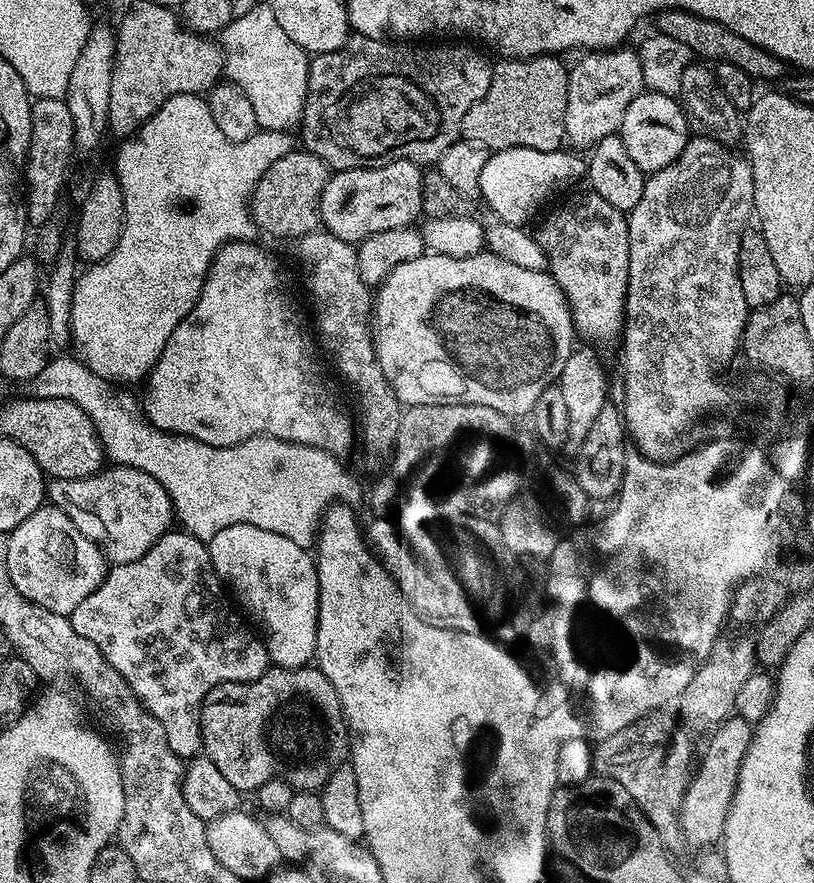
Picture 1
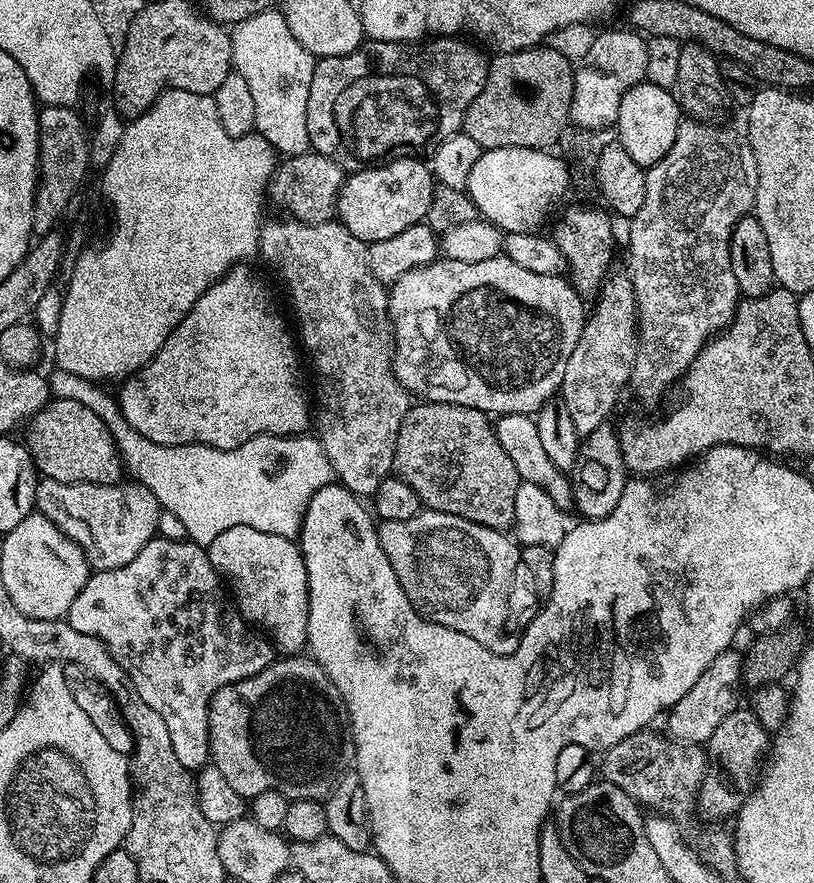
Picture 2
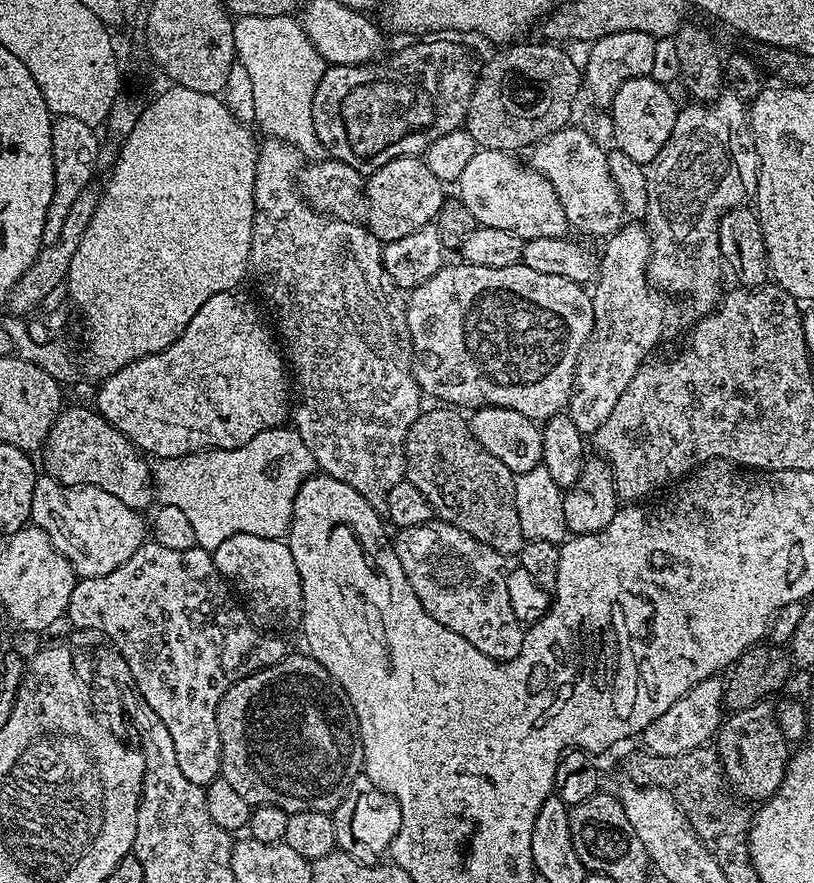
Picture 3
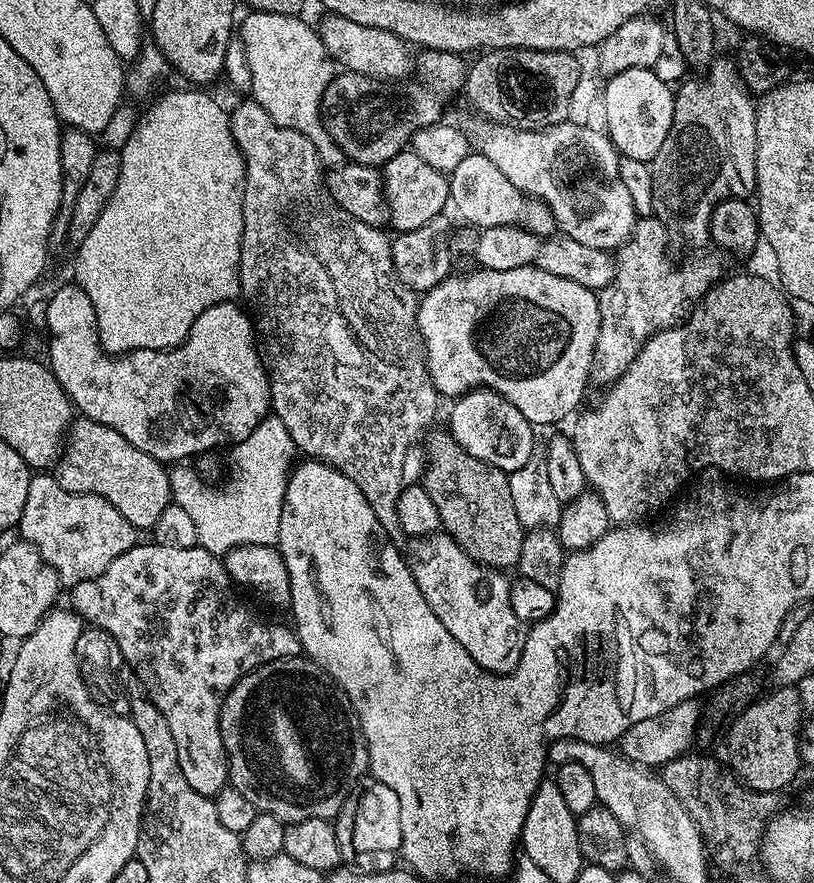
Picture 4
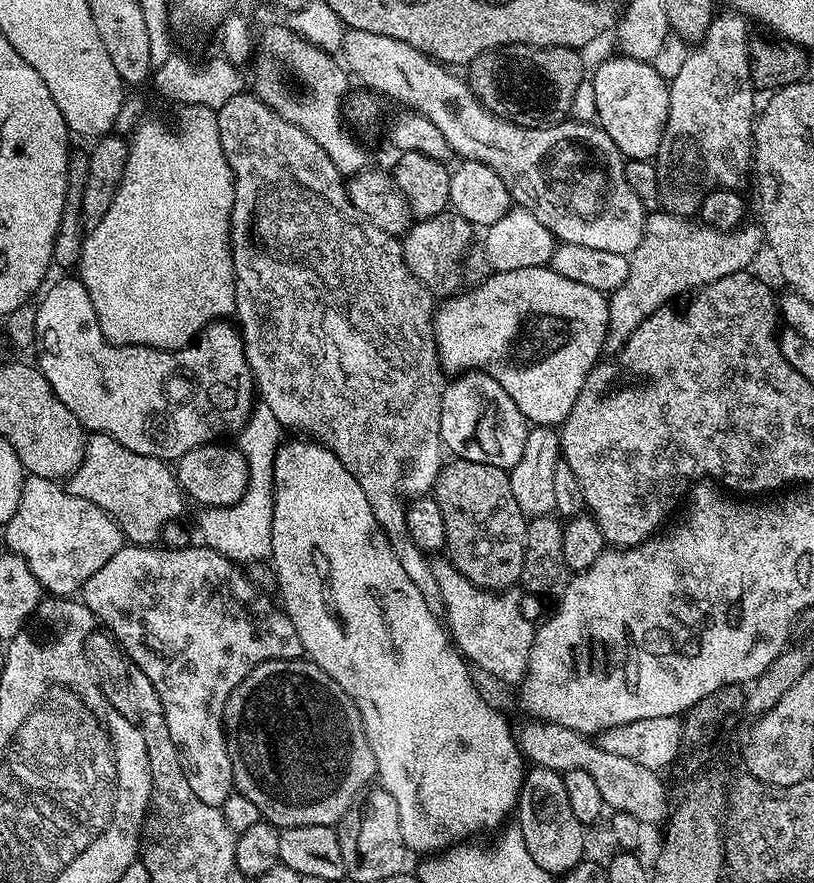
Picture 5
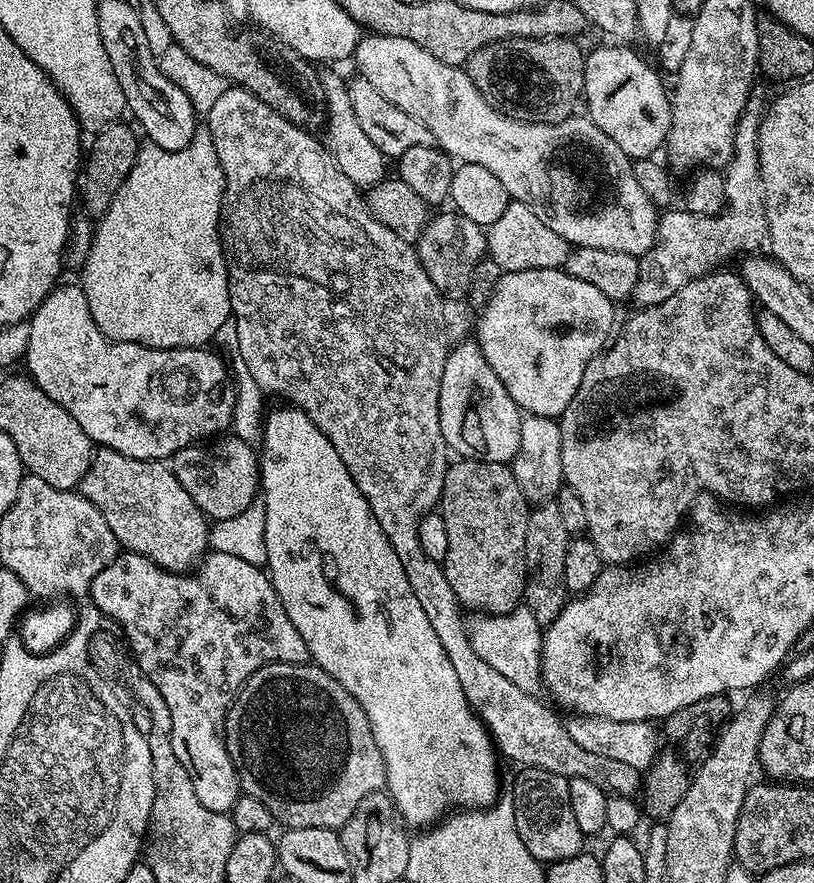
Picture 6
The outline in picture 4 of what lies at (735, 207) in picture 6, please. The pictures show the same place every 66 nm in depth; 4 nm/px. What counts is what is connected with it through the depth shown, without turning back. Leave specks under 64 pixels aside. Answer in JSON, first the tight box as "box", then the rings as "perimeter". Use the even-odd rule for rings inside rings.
{"box":[590,215,729,385],"perimeter":[[[655,215],[642,216],[637,219],[628,241],[615,249],[612,280],[598,292],[600,325],[592,355],[590,380],[593,385],[616,383],[655,332],[687,320],[696,301],[725,279],[729,269],[723,251],[711,250],[679,268],[668,257],[668,239],[670,233],[661,220]]]}

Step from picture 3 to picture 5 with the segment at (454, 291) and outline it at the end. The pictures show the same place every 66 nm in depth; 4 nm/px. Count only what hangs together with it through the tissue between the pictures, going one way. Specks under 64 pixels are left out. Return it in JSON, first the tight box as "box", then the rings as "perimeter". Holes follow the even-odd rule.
{"box":[432,266,608,426],"perimeter":[[[551,266],[543,268],[527,268],[526,270],[510,270],[509,272],[493,271],[478,285],[469,287],[467,290],[461,290],[454,296],[447,297],[444,304],[435,309],[432,317],[432,325],[436,331],[436,349],[440,359],[440,367],[448,374],[459,374],[469,370],[485,372],[514,398],[514,406],[522,410],[522,414],[533,425],[536,426],[560,426],[564,419],[570,414],[590,370],[595,368],[601,359],[600,351],[605,351],[608,343],[608,296],[598,290],[590,290],[590,286],[582,286],[582,282],[570,282],[570,278],[562,278]]]}

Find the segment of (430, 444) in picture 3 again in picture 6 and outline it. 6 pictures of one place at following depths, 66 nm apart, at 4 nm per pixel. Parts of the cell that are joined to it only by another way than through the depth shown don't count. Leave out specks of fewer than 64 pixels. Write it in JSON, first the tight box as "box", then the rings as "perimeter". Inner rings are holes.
{"box":[438,459,530,616],"perimeter":[[[457,459],[449,463],[442,486],[438,511],[446,522],[450,550],[442,561],[444,577],[450,582],[456,599],[465,609],[476,614],[501,616],[512,612],[524,599],[524,551],[526,550],[526,522],[530,505],[507,464]]]}

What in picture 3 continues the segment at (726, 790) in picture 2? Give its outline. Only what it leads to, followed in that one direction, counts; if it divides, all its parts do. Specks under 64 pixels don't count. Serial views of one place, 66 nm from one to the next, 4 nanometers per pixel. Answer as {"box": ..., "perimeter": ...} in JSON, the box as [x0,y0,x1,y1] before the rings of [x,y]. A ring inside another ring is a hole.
{"box":[714,703,790,802],"perimeter":[[[771,703],[755,704],[731,713],[721,723],[714,737],[714,747],[724,767],[725,781],[737,797],[763,802],[774,795],[778,786],[782,786],[790,759],[790,742],[782,734]]]}

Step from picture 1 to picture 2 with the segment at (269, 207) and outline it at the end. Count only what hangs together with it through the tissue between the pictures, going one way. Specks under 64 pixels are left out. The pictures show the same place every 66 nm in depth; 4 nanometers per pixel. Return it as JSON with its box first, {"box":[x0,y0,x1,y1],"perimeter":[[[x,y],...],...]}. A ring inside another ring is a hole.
{"box":[270,150,346,224],"perimeter":[[[311,150],[303,152],[301,156],[289,156],[272,173],[270,181],[270,200],[280,208],[285,208],[287,215],[293,220],[301,220],[304,224],[327,224],[336,216],[336,199],[346,179],[345,169],[321,152]]]}

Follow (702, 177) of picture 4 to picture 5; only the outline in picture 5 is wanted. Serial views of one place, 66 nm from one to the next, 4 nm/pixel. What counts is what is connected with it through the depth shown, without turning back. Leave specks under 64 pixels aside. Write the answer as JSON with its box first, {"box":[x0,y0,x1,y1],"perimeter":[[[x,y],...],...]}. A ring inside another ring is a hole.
{"box":[654,10,758,218],"perimeter":[[[724,10],[724,13],[713,15],[708,29],[705,30],[704,36],[695,45],[694,50],[689,51],[682,71],[678,78],[674,78],[668,84],[668,121],[662,134],[660,148],[656,151],[654,163],[656,173],[658,174],[658,198],[660,199],[660,208],[665,212],[672,212],[675,216],[692,218],[699,213],[700,203],[704,200],[705,192],[712,192],[715,188],[739,189],[740,183],[744,180],[744,175],[749,175],[750,169],[754,164],[754,145],[752,142],[752,129],[754,127],[754,117],[758,112],[758,100],[756,104],[757,93],[754,91],[752,75],[750,74],[750,58],[748,57],[748,37],[750,35],[750,24],[745,17],[738,12]]]}

